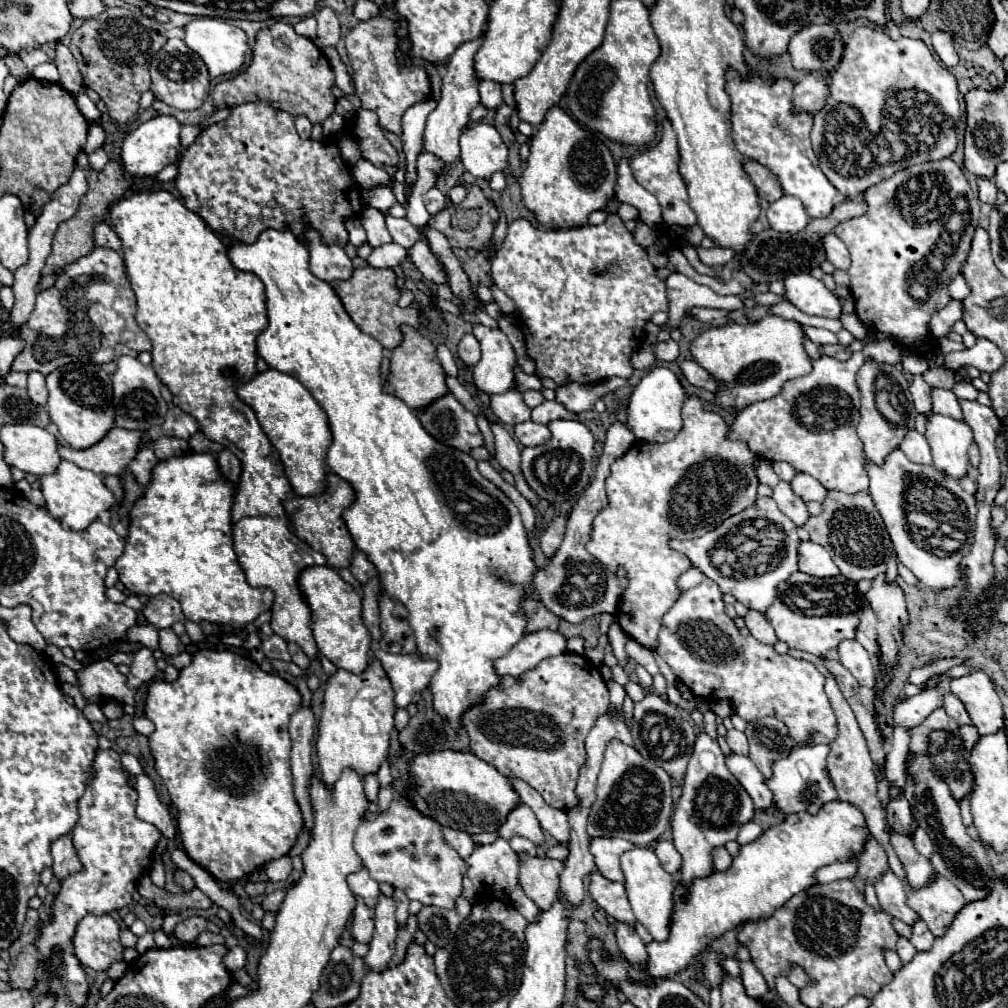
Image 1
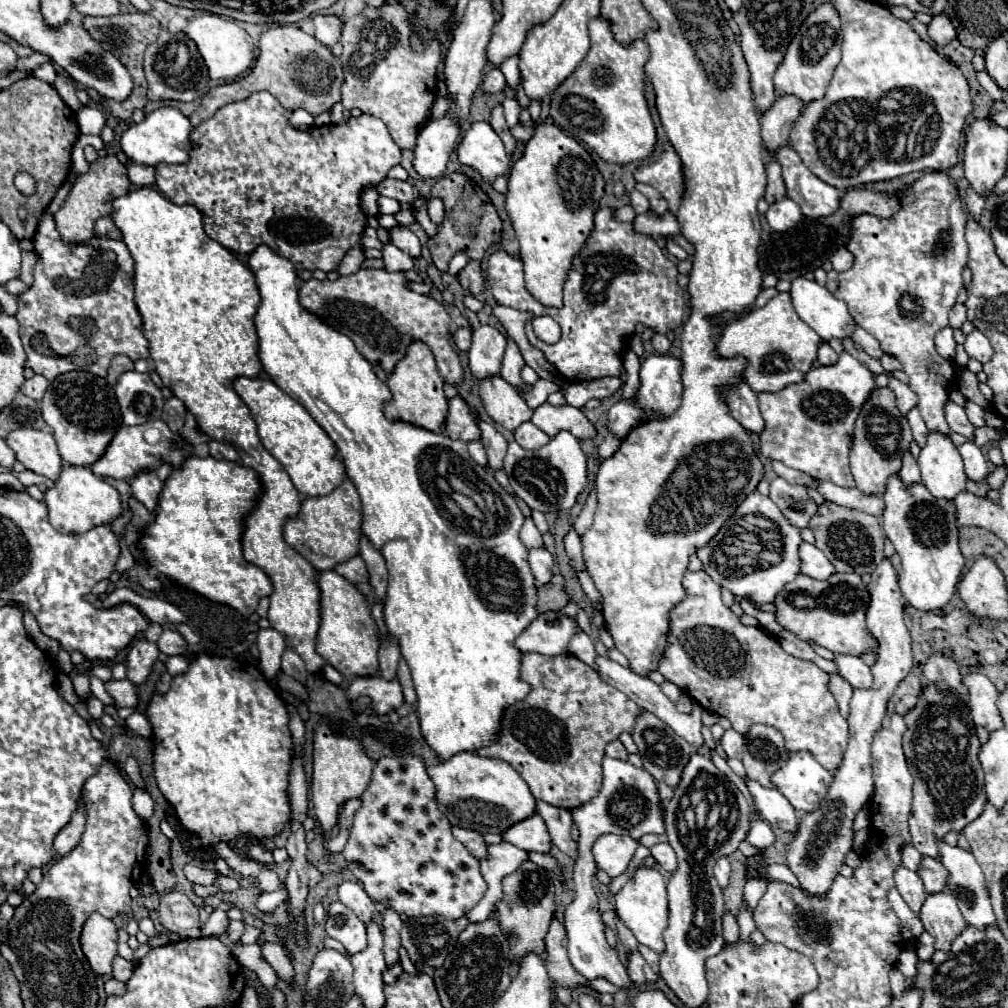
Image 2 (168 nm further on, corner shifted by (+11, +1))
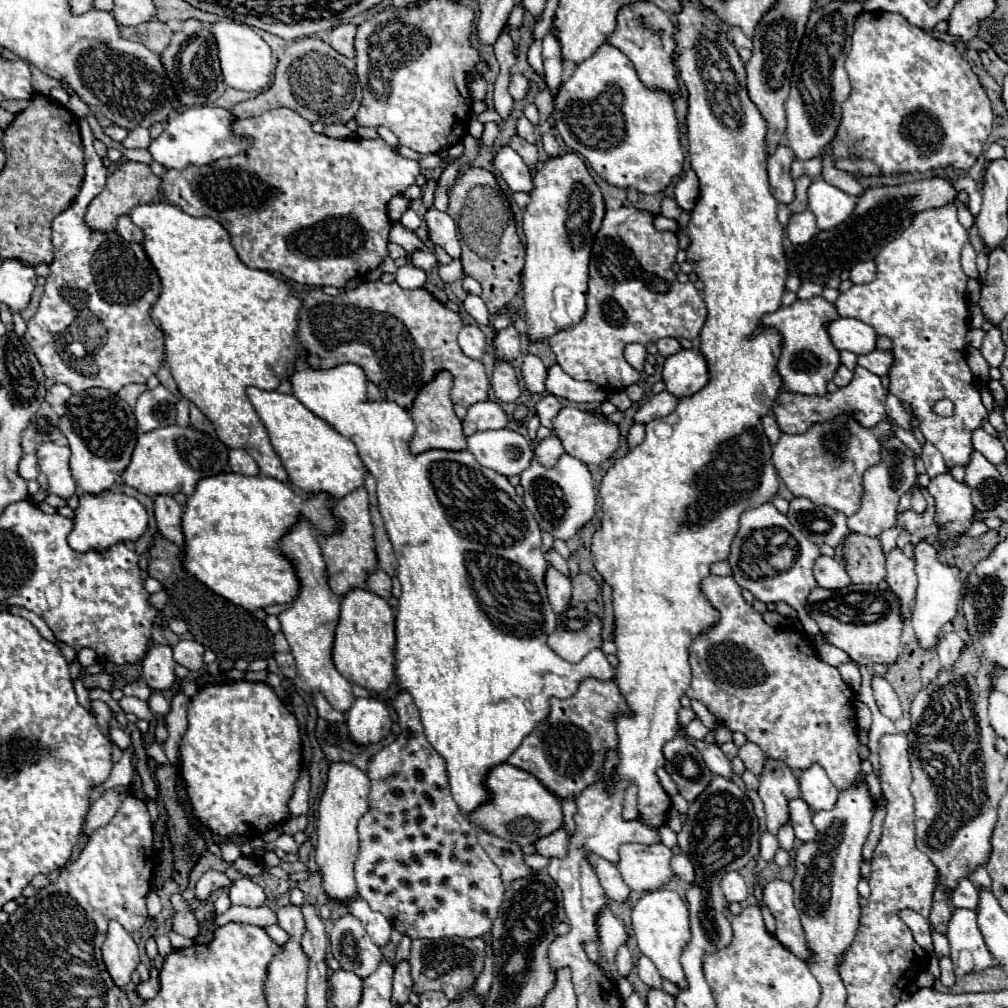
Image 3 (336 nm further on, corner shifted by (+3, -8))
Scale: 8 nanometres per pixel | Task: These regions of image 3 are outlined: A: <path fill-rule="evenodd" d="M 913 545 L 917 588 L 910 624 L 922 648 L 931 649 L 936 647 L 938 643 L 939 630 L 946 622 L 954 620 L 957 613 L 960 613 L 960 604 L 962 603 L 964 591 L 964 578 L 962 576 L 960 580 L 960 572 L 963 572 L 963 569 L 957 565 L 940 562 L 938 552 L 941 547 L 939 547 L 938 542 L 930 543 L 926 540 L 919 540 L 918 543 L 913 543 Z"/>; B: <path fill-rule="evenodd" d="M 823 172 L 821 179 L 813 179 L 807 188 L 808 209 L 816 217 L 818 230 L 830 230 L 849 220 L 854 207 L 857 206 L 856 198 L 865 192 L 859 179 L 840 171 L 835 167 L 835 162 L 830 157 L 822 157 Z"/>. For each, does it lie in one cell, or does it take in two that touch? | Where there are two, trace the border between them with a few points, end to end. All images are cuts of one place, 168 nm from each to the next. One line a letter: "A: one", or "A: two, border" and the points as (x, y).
A: one
B: two, border (821, 179), (839, 187), (856, 197)

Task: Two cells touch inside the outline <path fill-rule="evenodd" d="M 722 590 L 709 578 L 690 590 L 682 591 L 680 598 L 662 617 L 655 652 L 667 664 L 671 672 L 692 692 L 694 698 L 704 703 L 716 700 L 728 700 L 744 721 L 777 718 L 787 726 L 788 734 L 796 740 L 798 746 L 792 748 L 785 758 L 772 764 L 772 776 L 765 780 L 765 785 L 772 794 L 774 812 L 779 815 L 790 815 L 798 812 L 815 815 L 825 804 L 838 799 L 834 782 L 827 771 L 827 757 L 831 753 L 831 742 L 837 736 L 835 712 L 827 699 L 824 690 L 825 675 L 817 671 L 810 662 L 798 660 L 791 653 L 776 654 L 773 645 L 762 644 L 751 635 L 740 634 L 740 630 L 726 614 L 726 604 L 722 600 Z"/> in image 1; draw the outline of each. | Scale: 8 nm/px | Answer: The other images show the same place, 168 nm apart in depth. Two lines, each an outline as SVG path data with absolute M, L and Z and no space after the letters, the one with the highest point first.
M709 578L690 590L682 591L680 598L662 617L655 652L667 664L671 672L692 692L694 698L704 703L716 700L728 700L744 721L777 718L787 726L788 734L798 745L811 743L827 743L837 736L837 720L835 712L827 699L824 690L825 675L817 671L810 662L798 660L791 653L776 654L773 645L762 644L751 635L740 634L740 630L726 614L726 604L722 600L722 590Z
M827 743L802 744L792 748L785 758L772 764L772 776L765 780L765 785L772 794L774 812L790 815L798 812L815 815L825 804L838 799L834 782L827 771L827 757L831 746Z

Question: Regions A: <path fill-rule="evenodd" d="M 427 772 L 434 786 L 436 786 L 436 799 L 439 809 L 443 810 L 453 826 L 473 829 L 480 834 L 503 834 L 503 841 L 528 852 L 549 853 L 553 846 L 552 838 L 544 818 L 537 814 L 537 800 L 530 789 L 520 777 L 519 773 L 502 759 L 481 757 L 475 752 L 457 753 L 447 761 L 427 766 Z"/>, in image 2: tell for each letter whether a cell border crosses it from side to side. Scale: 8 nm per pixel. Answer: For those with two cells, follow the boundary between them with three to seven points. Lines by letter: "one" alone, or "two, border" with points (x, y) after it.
A: two, border (536, 814), (521, 820), (502, 833)

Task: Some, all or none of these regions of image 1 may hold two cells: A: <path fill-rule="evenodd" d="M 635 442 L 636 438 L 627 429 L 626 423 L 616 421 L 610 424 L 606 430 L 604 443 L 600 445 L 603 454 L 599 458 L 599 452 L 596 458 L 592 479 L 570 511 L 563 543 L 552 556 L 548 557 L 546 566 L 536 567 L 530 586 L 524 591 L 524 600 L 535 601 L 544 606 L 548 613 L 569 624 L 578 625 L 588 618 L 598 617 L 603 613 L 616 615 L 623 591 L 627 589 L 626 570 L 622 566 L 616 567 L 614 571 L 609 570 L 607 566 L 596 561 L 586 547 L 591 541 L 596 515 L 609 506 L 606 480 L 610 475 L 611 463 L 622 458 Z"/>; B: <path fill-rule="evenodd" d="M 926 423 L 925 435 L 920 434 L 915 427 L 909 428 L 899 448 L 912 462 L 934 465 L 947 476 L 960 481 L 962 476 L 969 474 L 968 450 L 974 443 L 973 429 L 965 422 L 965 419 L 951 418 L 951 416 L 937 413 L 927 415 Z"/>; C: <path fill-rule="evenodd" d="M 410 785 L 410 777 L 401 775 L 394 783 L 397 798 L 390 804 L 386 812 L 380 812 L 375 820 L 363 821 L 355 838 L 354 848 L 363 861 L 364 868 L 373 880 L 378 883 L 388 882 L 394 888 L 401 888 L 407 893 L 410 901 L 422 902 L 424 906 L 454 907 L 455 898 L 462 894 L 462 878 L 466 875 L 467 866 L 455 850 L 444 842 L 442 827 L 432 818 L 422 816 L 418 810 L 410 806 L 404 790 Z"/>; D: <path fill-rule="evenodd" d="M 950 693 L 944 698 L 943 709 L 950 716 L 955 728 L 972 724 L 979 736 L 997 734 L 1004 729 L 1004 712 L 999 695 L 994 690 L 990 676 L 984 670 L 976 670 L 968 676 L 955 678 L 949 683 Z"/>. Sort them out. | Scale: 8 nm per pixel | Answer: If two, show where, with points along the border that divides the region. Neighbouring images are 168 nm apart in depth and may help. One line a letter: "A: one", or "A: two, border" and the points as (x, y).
A: one
B: two, border (925, 435), (924, 437), (930, 448), (932, 464)
C: one
D: two, border (950, 693), (962, 704), (972, 723)

